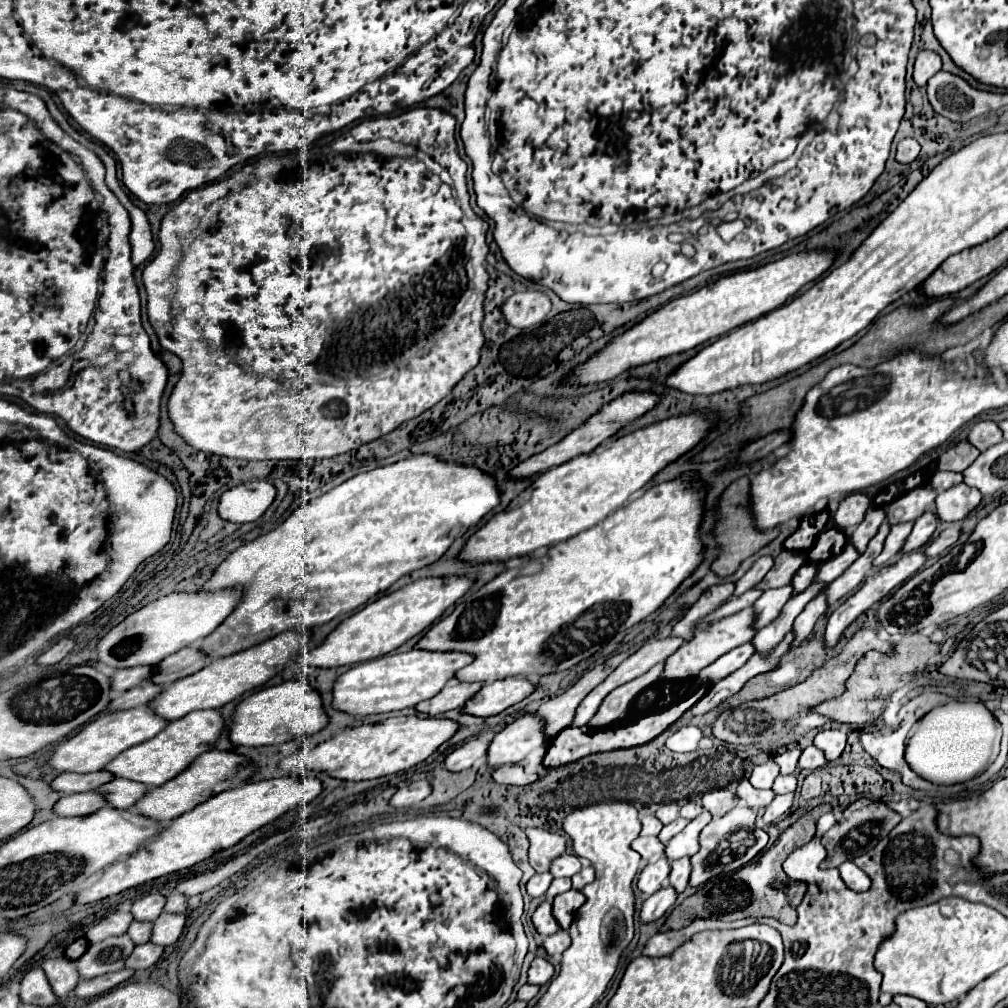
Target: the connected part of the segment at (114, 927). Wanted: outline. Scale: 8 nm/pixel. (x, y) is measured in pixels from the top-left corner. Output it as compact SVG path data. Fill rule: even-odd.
M122 910L112 912L112 914L106 916L102 922L94 924L94 926L86 932L86 938L88 938L90 942L102 942L104 938L110 938L110 936L122 936L122 934L126 934L126 930L128 930L128 926L130 926L132 920L134 920L134 918L130 916L130 912L122 912Z

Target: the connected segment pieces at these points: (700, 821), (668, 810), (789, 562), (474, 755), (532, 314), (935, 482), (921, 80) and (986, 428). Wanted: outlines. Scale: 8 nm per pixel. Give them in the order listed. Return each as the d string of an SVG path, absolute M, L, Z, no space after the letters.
M702 812L698 818L694 818L682 832L678 832L674 838L670 838L668 840L668 844L666 844L666 850L664 850L664 854L666 854L666 858L670 860L670 862L674 862L674 860L680 860L680 858L690 858L690 856L694 856L696 852L698 852L698 832L708 824L712 820L712 816L710 816L710 812Z
M662 804L662 806L656 810L656 818L658 818L662 824L670 824L676 816L678 816L678 806L676 806L676 804Z
M782 550L776 560L774 566L770 568L770 572L764 576L764 580L760 584L756 584L758 590L770 590L770 588L780 588L790 584L790 578L794 576L794 572L806 562L806 554L796 554L796 552L788 552Z
M472 738L472 740L464 742L460 748L456 748L454 752L450 752L450 754L444 758L444 768L450 770L450 772L466 770L466 768L470 768L478 758L484 758L484 756L486 756L486 748L488 748L488 742L482 742L482 740L478 740L478 738Z
M526 290L512 294L502 304L502 316L514 328L531 328L544 321L552 304L546 294L536 290Z
M936 472L930 480L930 486L936 490L936 492L944 492L956 484L962 482L962 474L960 472Z
M918 52L916 56L916 64L914 64L914 82L918 86L926 86L928 80L942 68L942 62L940 62L940 56L934 54L934 52Z
M984 420L984 422L974 424L974 428L968 434L968 442L974 444L980 452L984 452L986 448L1002 442L1002 432L1000 432L1000 428L994 422Z

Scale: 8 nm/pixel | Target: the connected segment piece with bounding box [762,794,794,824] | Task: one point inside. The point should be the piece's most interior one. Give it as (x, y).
(780, 804)

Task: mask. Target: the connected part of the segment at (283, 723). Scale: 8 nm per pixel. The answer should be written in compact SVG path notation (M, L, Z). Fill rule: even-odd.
M288 680L250 694L236 706L232 720L230 740L234 746L266 746L288 742L298 736L312 736L328 724L322 694L306 680Z

